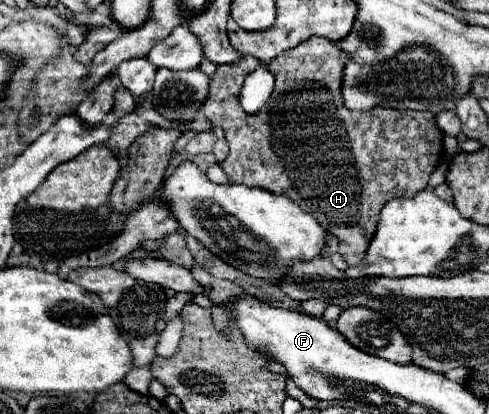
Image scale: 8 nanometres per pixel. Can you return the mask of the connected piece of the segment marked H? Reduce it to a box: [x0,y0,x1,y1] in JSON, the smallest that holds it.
[203,38,443,266]

